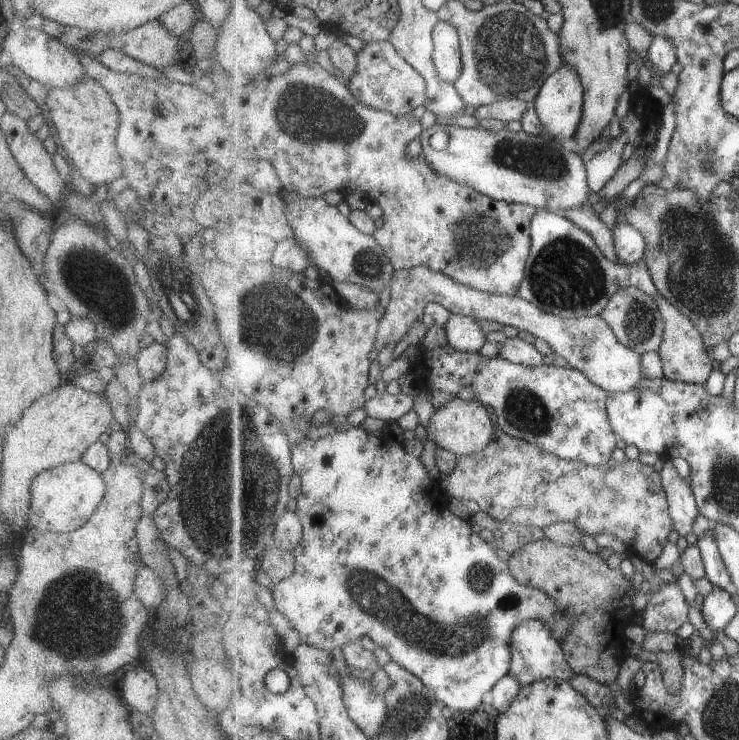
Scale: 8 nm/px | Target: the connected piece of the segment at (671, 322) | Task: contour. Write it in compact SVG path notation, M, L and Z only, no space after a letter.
M663 296L657 299L662 318L665 322L664 342L658 351L664 363L664 372L666 378L671 381L682 381L688 384L698 386L705 385L707 378L713 372L713 362L707 354L701 332L695 327L695 324L685 315L677 306L674 306Z

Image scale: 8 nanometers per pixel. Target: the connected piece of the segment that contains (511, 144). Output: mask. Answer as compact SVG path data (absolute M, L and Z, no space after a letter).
M435 124L430 129L423 130L419 139L423 147L422 154L427 161L430 160L435 171L499 201L527 204L545 211L567 211L585 207L591 196L590 176L583 158L561 146L557 139L549 135L534 136L523 131L485 131Z

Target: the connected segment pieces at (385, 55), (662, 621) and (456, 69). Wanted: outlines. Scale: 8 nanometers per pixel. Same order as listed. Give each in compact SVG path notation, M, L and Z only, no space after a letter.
M390 41L369 43L363 51L358 52L358 72L352 77L348 88L360 102L395 115L407 115L419 106L427 108L426 105L428 104L428 83L426 79L413 66L406 63L403 56L393 47Z
M676 581L674 584L661 584L655 592L647 596L647 604L644 611L642 627L648 632L675 633L677 628L689 620L689 604L685 600L685 594Z
M440 21L433 35L433 61L437 75L448 84L455 84L464 70L462 49L457 28L448 21Z

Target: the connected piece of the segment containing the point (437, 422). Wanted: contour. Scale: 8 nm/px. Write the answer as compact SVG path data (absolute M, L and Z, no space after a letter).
M454 396L431 415L427 426L428 438L438 447L453 452L459 458L485 451L495 433L495 426L490 416L491 410L479 400L461 401Z

